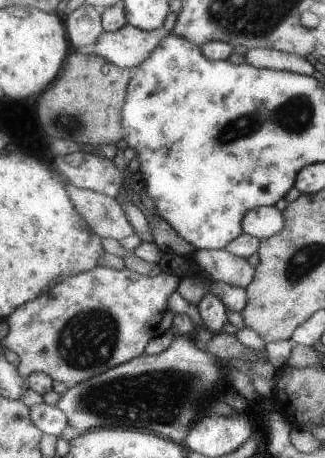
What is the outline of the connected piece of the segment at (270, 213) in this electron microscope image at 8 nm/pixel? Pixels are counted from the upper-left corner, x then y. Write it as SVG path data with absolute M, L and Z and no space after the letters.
M260 206L250 209L242 221L244 234L250 234L261 240L278 235L286 225L284 212L274 206Z

